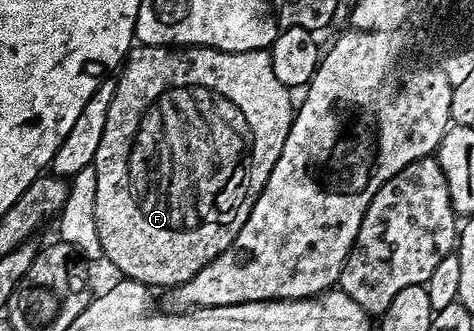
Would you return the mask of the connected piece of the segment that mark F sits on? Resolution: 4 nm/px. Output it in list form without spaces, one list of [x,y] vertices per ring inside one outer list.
[[[190,45],[132,46],[115,79],[113,101],[109,101],[109,117],[105,117],[105,133],[101,133],[101,145],[97,145],[93,164],[97,173],[96,223],[103,259],[111,262],[120,271],[120,276],[144,283],[149,289],[170,289],[189,281],[198,271],[205,269],[213,257],[229,249],[229,245],[233,245],[233,237],[237,237],[241,225],[245,225],[261,189],[269,181],[269,173],[273,173],[277,157],[281,157],[285,137],[289,137],[289,129],[295,119],[296,108],[293,103],[291,107],[291,95],[289,88],[277,81],[277,73],[273,73],[271,52],[267,49],[219,51],[215,47]]]

